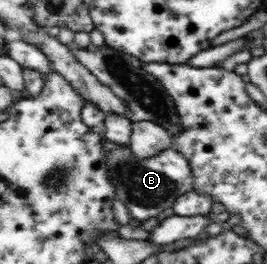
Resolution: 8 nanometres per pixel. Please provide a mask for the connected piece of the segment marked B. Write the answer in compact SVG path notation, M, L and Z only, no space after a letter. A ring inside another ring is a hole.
M111 144L104 151L108 176L114 186L116 200L124 203L128 208L128 216L136 224L157 217L168 207L173 207L173 202L177 197L192 190L192 170L186 158L180 152L176 152L174 147L160 151L152 157L136 157L131 153L129 144Z

